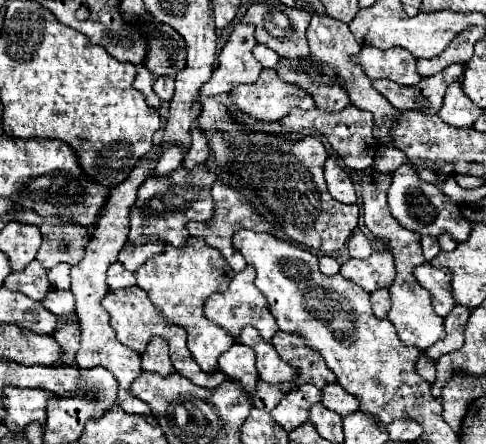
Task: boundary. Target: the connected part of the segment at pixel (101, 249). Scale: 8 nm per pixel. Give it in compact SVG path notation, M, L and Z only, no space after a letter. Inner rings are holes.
M138 164L130 176L118 184L112 192L110 198L102 210L102 216L98 218L96 230L92 234L90 244L86 246L86 254L84 260L72 266L72 294L76 298L76 314L78 314L78 322L80 322L80 330L82 330L82 340L80 340L80 350L76 354L76 364L78 368L96 368L96 366L104 366L106 370L110 370L114 374L114 378L118 380L118 406L128 412L128 414L152 414L148 404L142 404L142 400L138 400L136 396L130 396L130 384L142 374L142 366L140 366L140 354L122 346L116 340L116 334L112 330L112 326L108 324L108 312L102 308L102 298L108 294L106 288L106 268L116 262L118 252L124 248L126 238L128 238L128 212L136 202L136 192L138 186L152 176L154 172L154 164Z

